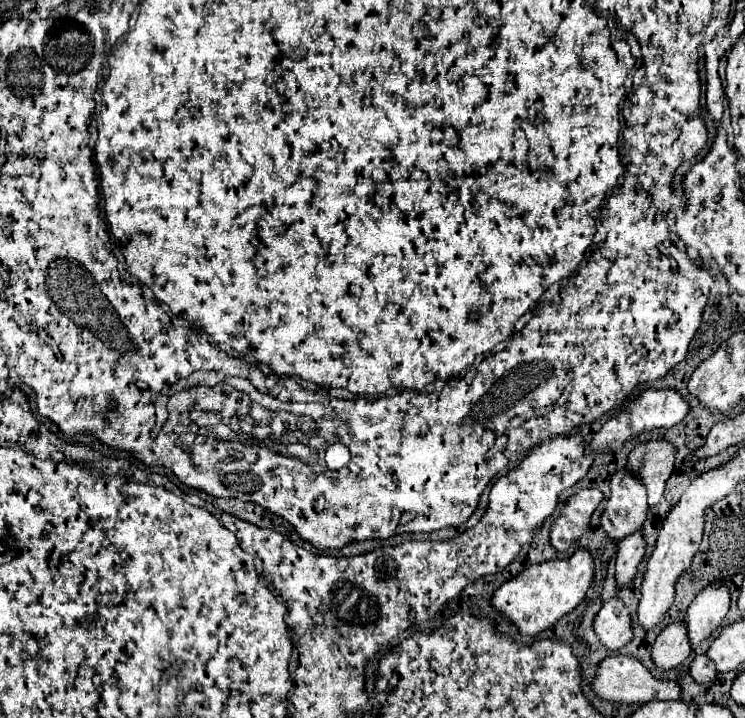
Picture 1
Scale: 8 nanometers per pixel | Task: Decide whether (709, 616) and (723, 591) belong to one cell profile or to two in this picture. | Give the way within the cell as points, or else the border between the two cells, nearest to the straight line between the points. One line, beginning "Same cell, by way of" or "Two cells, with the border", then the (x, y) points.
Same cell, by way of (712, 604)

